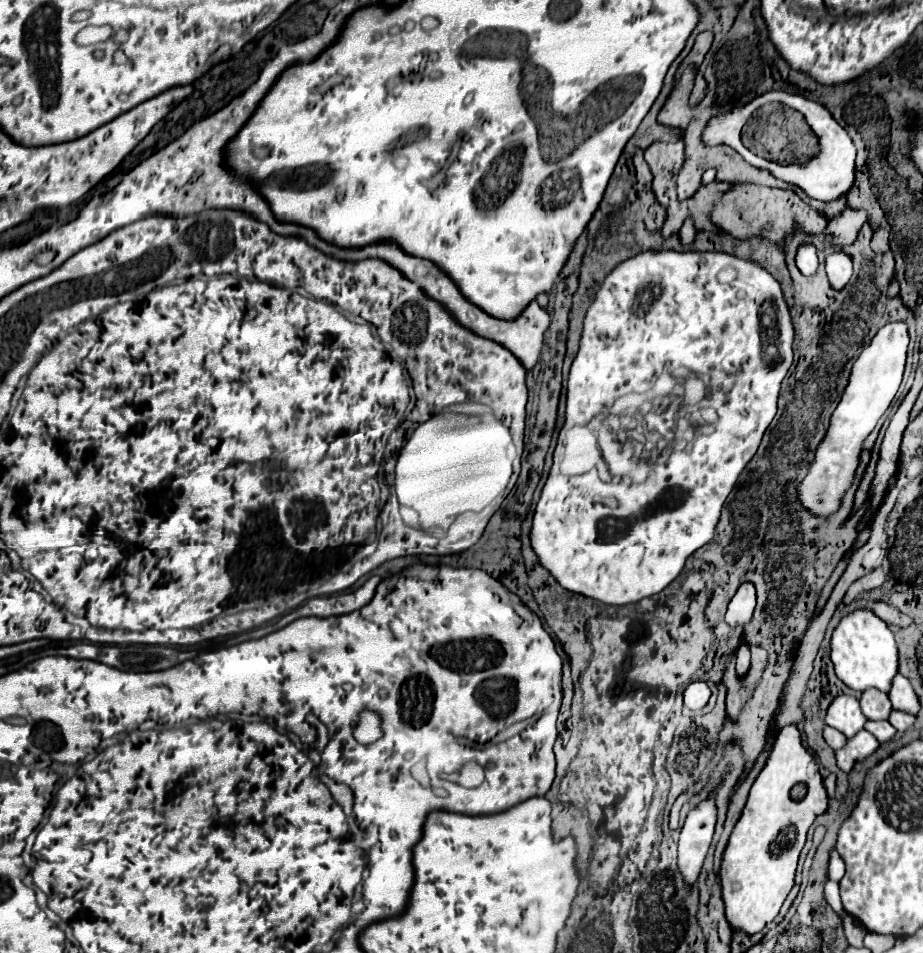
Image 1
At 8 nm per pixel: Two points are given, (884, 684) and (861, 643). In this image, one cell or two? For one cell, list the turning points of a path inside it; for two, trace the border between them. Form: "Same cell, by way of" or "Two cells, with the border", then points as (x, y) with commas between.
Same cell, by way of (877, 675)

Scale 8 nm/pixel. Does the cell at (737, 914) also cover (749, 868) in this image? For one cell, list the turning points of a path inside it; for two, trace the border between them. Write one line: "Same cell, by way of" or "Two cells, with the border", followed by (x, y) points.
Same cell, by way of (741, 895)

